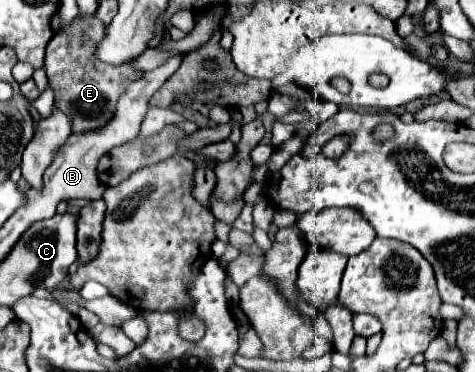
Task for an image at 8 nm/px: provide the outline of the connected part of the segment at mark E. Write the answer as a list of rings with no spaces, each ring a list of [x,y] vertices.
[[[77,16],[63,32],[57,32],[45,52],[45,72],[51,90],[55,92],[57,108],[71,116],[71,130],[73,134],[83,134],[105,126],[117,108],[117,100],[127,92],[127,86],[135,82],[143,72],[133,68],[133,60],[123,62],[121,66],[111,66],[95,58],[97,44],[105,36],[105,24],[91,16]]]

